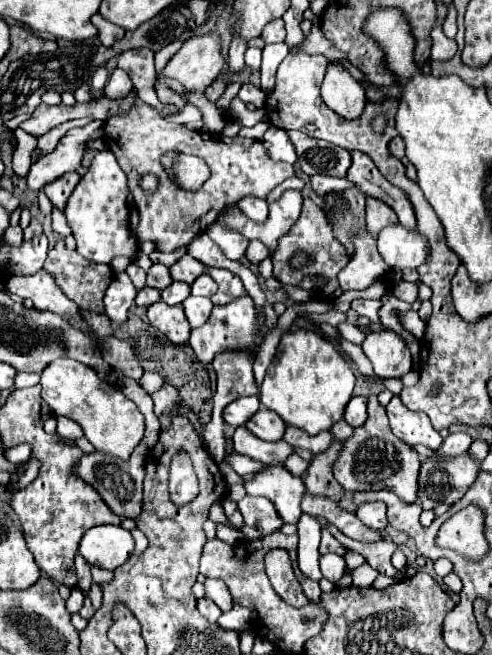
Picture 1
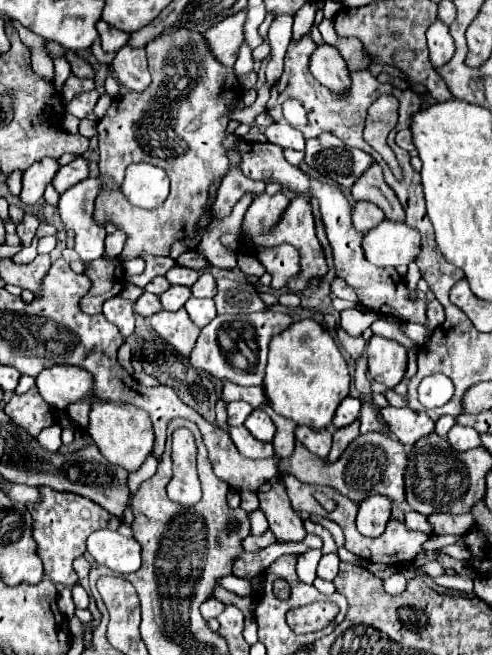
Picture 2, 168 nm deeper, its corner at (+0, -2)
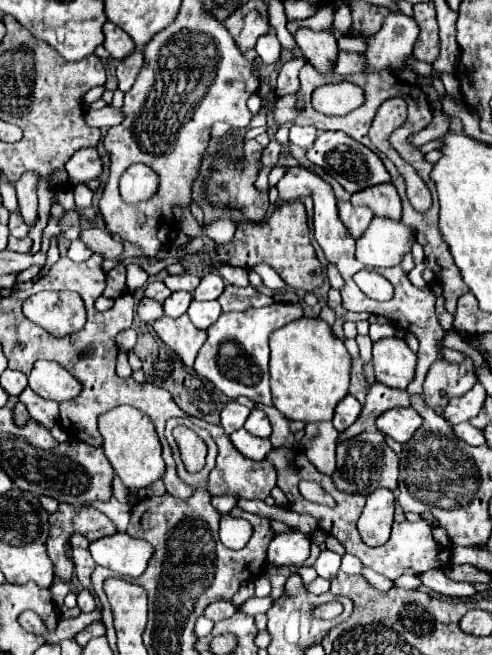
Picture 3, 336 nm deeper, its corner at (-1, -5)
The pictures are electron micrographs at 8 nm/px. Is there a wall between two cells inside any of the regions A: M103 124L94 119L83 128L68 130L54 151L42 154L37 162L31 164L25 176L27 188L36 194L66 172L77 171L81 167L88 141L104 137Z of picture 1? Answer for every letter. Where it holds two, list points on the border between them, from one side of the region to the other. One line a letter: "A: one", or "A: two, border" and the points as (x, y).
A: one

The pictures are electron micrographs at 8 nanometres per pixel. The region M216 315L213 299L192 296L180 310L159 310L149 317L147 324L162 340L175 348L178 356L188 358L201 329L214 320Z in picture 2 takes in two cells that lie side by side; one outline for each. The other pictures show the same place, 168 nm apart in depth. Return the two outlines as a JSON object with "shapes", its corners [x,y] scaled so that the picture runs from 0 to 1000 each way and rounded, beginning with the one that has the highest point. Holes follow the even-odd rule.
{"shapes":[[[[390,452],[372,470],[378,470],[386,489],[407,502],[421,498],[441,481],[435,458],[425,455],[396,455],[396,452]]],[[[378,470],[354,476],[323,473],[303,484],[299,495],[307,496],[321,513],[356,531],[362,544],[384,545],[398,527],[398,518],[409,502],[386,489]]]]}

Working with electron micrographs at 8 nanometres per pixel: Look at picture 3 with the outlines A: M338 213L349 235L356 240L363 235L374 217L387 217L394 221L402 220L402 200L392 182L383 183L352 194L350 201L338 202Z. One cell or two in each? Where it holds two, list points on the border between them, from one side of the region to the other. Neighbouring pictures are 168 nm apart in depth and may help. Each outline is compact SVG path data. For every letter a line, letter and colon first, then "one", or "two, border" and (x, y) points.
A: two, border (349, 202), (353, 205), (366, 206), (376, 216)

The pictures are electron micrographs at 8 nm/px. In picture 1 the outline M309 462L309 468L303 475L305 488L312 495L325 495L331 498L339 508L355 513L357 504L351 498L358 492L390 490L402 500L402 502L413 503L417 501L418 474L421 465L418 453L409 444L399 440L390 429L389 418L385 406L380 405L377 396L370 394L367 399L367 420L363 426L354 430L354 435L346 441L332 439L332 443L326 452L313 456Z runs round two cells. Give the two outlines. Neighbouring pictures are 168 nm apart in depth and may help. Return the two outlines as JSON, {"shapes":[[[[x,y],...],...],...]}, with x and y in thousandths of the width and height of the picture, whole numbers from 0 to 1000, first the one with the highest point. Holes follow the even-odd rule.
{"shapes":[[[[764,603],[748,605],[744,644],[724,653],[720,664],[697,673],[697,679],[699,685],[681,707],[677,724],[707,757],[715,759],[728,751],[793,748],[817,766],[850,766],[854,699],[831,678],[801,666],[783,620],[772,618]]],[[[675,670],[663,690],[636,696],[638,699],[628,705],[628,715],[616,725],[616,736],[630,754],[661,756],[673,760],[689,776],[722,783],[726,769],[701,753],[677,724],[681,707],[695,685],[699,685],[697,673]]]]}

